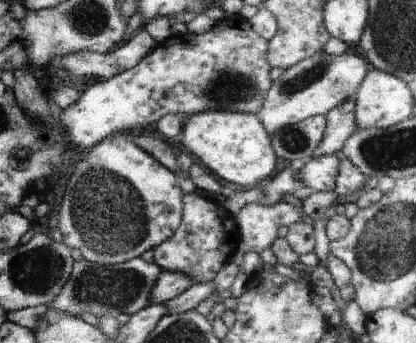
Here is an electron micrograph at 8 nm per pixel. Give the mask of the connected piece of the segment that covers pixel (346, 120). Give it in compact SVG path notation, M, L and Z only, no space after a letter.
M353 97L340 104L340 106L332 108L325 115L327 120L324 137L311 158L319 157L320 155L333 155L342 151L348 138L351 138L352 134L357 132L354 112L355 102Z

